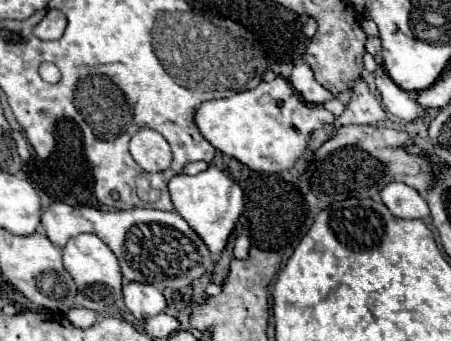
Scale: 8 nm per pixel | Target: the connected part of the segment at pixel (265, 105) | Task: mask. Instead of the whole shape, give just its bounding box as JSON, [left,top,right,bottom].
[195,78,335,172]

